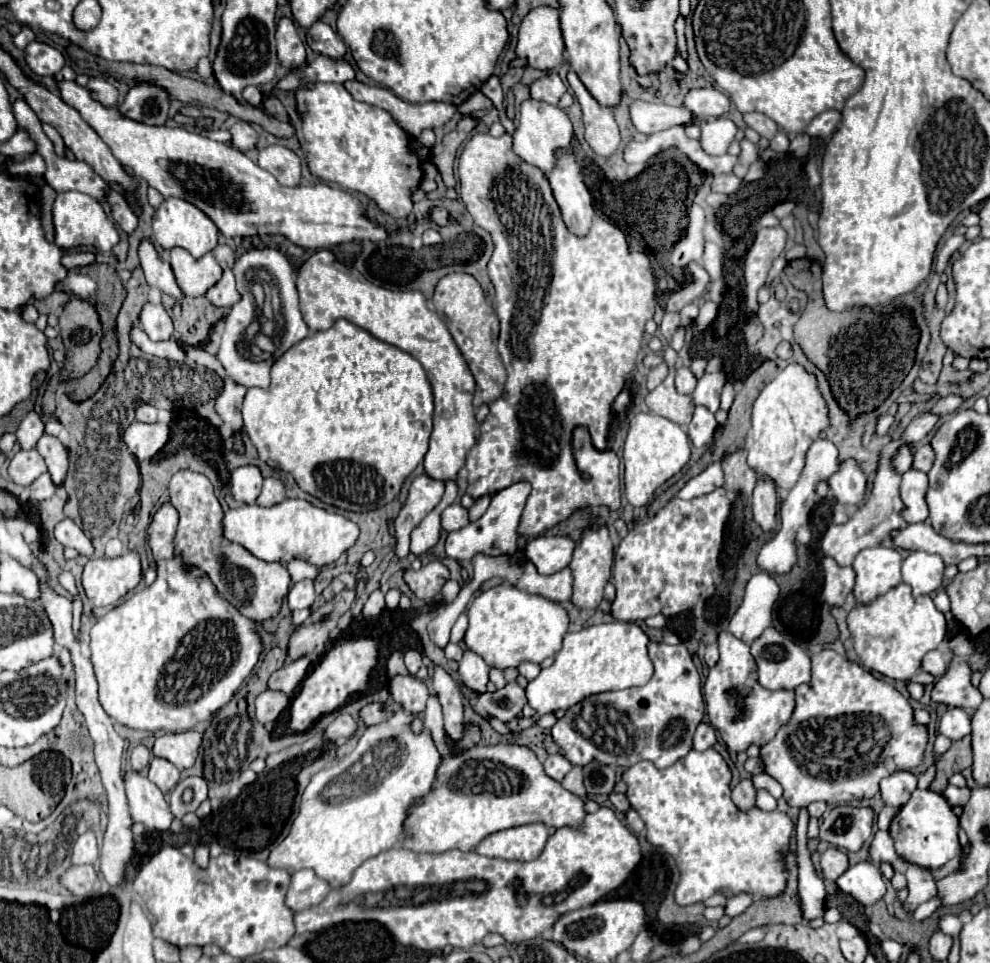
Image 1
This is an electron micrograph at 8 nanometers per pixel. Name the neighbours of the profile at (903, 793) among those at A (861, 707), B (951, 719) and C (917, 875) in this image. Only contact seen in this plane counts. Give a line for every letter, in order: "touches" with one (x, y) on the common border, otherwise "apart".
A: touches (891, 774)
B: apart
C: apart

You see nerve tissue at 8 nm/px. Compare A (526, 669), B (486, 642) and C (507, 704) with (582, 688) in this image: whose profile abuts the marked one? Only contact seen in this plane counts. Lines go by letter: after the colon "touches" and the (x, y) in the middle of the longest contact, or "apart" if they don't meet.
A: touches (536, 675)
B: touches (561, 643)
C: touches (525, 696)

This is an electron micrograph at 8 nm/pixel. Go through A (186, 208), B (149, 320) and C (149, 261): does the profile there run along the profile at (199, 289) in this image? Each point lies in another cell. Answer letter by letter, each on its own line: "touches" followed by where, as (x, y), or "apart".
A: touches (188, 252)
B: apart
C: touches (175, 277)

